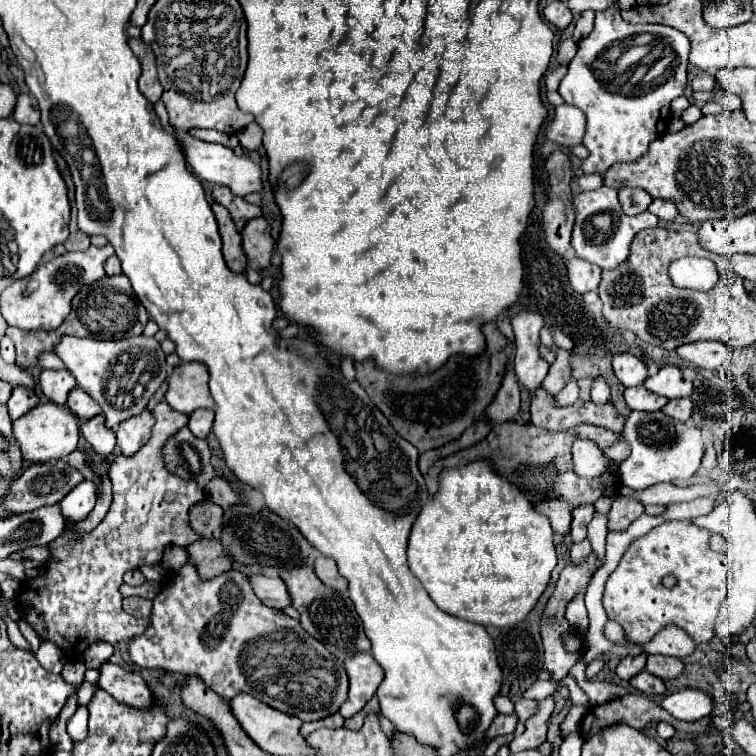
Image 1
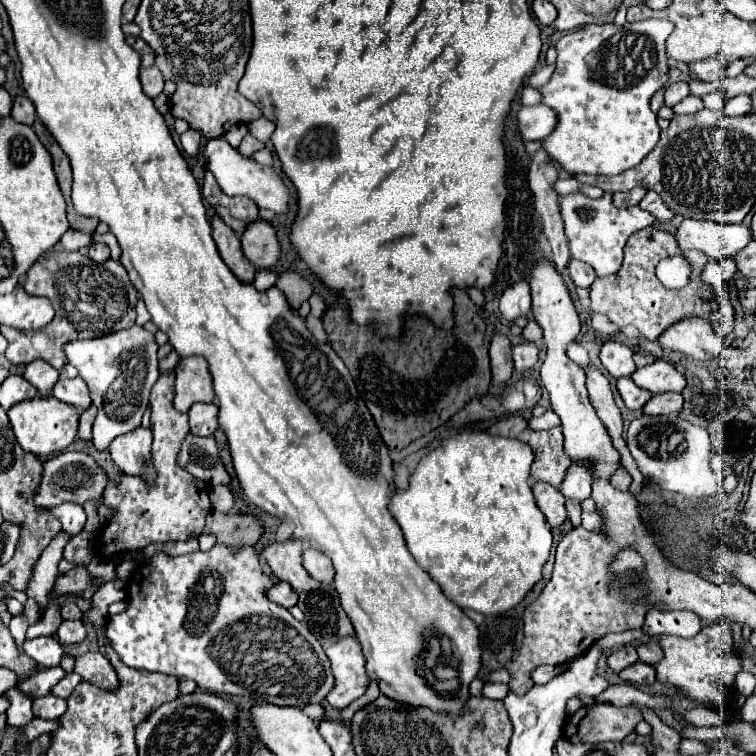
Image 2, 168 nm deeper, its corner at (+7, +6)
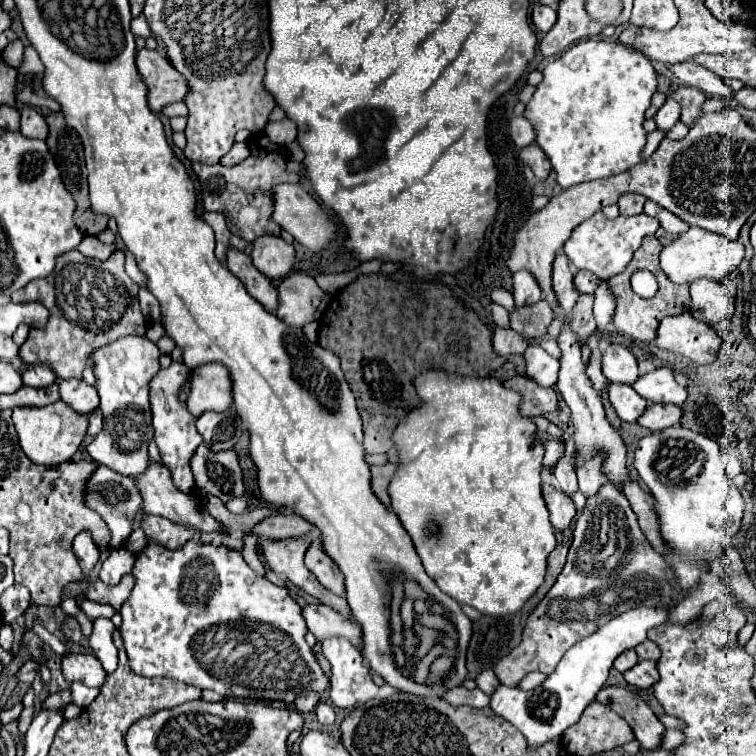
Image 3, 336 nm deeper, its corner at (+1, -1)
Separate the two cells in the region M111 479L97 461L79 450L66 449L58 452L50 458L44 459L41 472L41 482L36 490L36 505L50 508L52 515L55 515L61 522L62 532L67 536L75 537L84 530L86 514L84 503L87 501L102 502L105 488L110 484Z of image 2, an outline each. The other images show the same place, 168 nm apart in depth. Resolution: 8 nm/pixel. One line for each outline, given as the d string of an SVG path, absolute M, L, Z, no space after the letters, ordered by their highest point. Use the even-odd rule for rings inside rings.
M66 449L44 459L41 482L36 490L35 503L45 508L52 508L67 502L82 506L87 501L101 503L105 488L108 487L110 482L111 479L108 474L97 465L97 461L91 455L79 450Z
M67 502L50 508L50 511L59 519L62 532L67 536L75 537L84 530L86 514L82 505Z

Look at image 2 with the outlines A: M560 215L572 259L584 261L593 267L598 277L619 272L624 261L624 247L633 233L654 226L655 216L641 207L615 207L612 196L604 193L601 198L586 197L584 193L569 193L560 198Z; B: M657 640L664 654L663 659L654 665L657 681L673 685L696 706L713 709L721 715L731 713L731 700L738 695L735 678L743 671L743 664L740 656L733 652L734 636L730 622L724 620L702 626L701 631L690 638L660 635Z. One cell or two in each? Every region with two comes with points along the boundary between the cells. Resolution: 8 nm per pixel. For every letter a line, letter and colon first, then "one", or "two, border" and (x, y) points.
A: one
B: one

